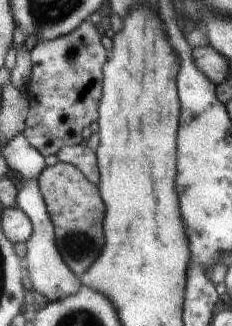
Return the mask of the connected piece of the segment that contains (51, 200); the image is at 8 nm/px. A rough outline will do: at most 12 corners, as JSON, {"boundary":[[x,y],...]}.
{"boundary":[[75,165],[38,184],[56,245],[76,276],[104,248],[107,206]]}

